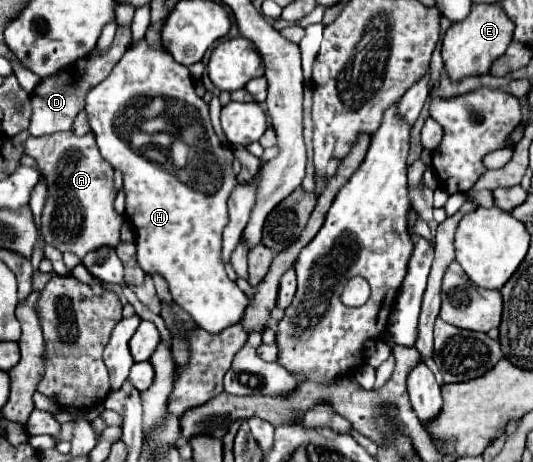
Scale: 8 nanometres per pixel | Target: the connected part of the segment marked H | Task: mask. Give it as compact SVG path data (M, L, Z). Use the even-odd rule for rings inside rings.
M141 39L125 51L111 75L87 93L85 113L103 159L123 173L125 215L137 227L137 265L147 275L163 275L173 301L207 333L219 335L227 327L239 323L249 305L249 297L227 277L221 263L221 233L229 221L227 201L237 183L231 167L235 157L231 147L223 145L217 137L209 119L209 105L195 93L189 69L175 63L175 59L159 45L149 45L147 39ZM153 97L163 97L165 103L173 101L179 111L181 107L191 107L187 123L197 131L193 137L205 137L207 159L197 157L191 159L191 165L185 169L173 169L139 155L119 137L115 125L117 117L125 115L127 107L135 101Z

